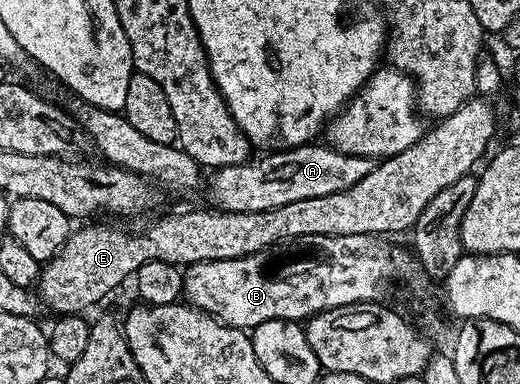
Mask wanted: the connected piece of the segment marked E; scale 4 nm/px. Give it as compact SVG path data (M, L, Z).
M484 97L470 98L454 114L440 119L434 125L437 126L434 130L426 129L421 139L411 144L411 148L384 159L380 164L374 165L373 170L367 172L363 180L359 180L359 184L351 184L351 188L335 192L331 196L315 196L315 200L295 200L295 204L283 204L283 208L267 212L231 212L208 208L209 210L189 210L186 214L165 214L138 234L128 234L117 226L85 226L82 230L74 229L56 256L42 265L40 301L48 309L50 306L54 310L52 313L57 316L81 314L88 306L103 301L116 286L132 279L137 269L147 264L147 260L167 260L178 264L214 262L242 258L260 250L268 250L271 246L289 244L294 241L292 238L349 238L352 234L397 234L400 230L412 231L419 216L423 216L423 208L427 208L427 204L431 204L431 200L435 200L435 196L439 196L439 192L443 192L447 184L455 184L455 180L470 173L474 169L473 165L486 157L485 149L497 130L497 114L492 105L494 103Z

